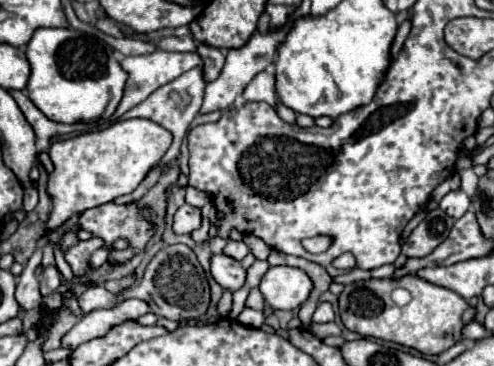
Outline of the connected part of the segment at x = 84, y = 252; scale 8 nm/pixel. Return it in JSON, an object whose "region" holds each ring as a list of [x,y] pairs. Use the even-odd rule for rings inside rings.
{"region":[[[91,238],[91,240],[81,240],[81,242],[75,244],[71,250],[67,250],[67,252],[65,252],[65,260],[67,260],[69,266],[73,268],[73,274],[87,278],[87,276],[91,274],[91,270],[87,268],[89,256],[91,256],[91,252],[95,252],[95,250],[101,248],[101,246],[103,246],[103,240]]]}

